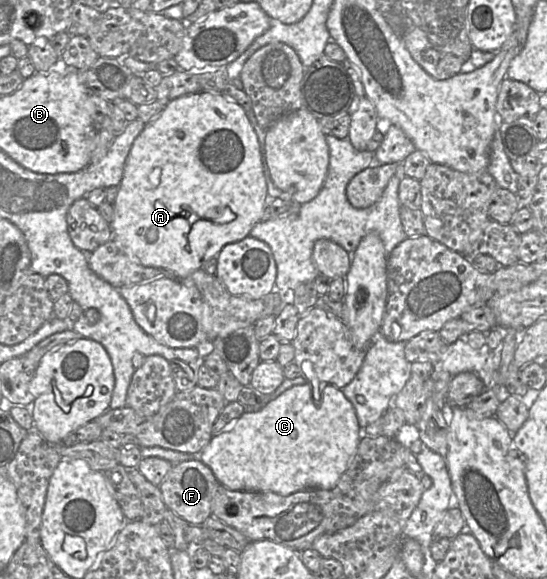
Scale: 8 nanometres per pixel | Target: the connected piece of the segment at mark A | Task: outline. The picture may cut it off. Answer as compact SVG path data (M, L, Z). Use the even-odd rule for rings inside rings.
M200 92L181 96L170 101L158 118L145 124L131 146L125 161L119 191L113 203L112 239L118 248L134 262L146 267L168 270L177 279L184 280L196 270L201 269L206 260L217 256L226 244L240 241L250 234L254 225L261 220L266 196L267 183L258 137L243 108L236 102L223 97L221 93Z

